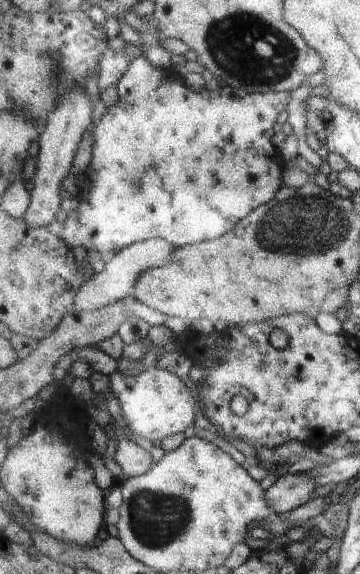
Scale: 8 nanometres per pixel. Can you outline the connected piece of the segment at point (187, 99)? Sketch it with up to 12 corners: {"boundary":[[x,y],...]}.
{"boundary":[[136,58],[62,238],[216,240],[285,186],[292,93]]}

